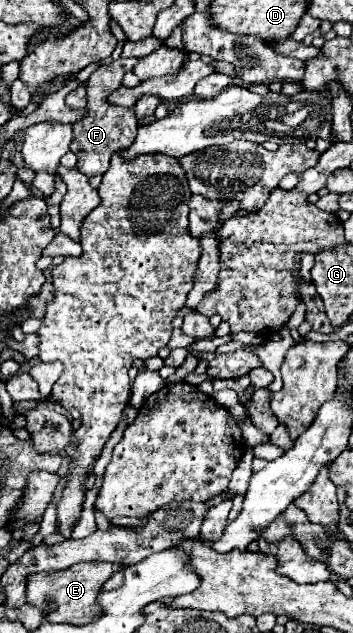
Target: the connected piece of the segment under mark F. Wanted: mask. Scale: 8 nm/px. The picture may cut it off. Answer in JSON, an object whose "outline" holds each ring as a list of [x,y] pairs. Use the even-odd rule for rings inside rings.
{"outline":[[[118,58],[110,64],[102,64],[98,70],[94,70],[90,74],[90,78],[86,80],[86,92],[88,92],[88,106],[86,106],[86,116],[78,122],[72,124],[74,130],[74,138],[70,144],[70,150],[78,156],[78,164],[76,168],[80,172],[84,172],[86,176],[96,176],[96,174],[104,174],[108,170],[110,164],[110,156],[120,150],[126,148],[128,144],[132,144],[132,140],[136,138],[136,128],[138,128],[138,120],[134,116],[132,108],[122,108],[122,106],[114,106],[108,102],[108,96],[118,90],[122,86],[122,76],[126,72],[130,72],[134,68],[138,60],[136,58]]]}

